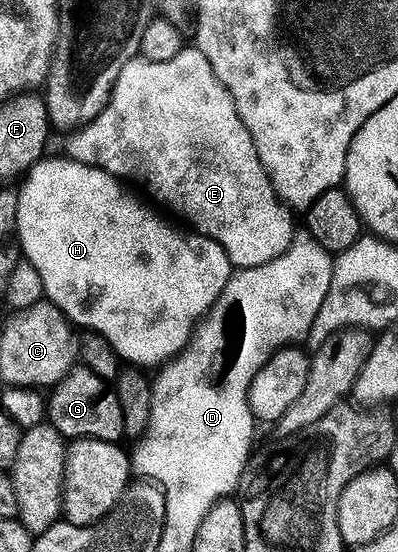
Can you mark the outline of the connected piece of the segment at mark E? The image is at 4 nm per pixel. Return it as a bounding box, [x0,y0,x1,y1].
[65,47,296,269]

